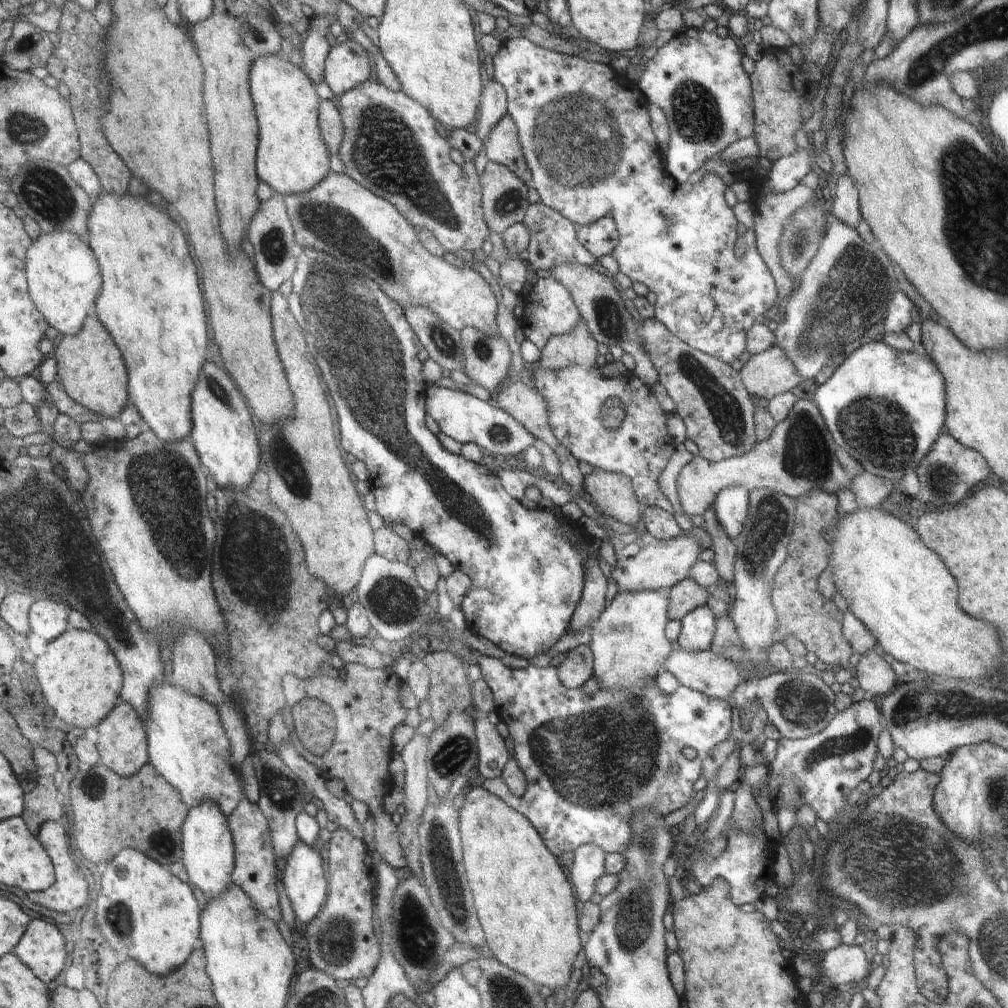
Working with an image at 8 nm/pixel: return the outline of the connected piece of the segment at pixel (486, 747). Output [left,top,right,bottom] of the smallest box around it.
[475,716,510,780]

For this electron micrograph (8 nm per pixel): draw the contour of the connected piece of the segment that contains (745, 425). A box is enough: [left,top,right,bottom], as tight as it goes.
[636,317,756,461]

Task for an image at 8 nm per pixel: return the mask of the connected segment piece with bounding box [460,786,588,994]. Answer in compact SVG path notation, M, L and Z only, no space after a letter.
M470 786L460 814L466 870L470 870L470 886L474 886L474 902L478 902L478 914L482 914L482 926L486 926L486 942L490 950L504 966L510 966L528 980L534 980L534 984L548 987L551 994L555 993L558 987L568 982L570 974L574 974L578 954L588 947L585 936L582 942L578 920L582 903L578 900L578 891L574 890L570 869L563 865L562 858L544 846L544 840L528 818L484 787Z

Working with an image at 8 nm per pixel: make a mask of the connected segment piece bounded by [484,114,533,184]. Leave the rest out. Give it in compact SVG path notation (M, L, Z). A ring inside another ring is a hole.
M506 115L493 132L484 140L485 151L490 161L504 165L510 172L522 179L526 184L533 178L528 162L524 162L522 148L516 136L516 123L510 115Z

